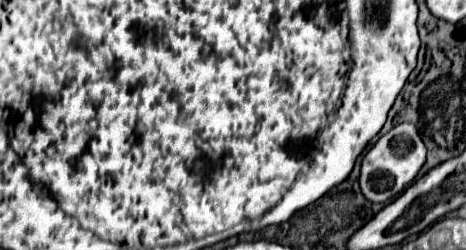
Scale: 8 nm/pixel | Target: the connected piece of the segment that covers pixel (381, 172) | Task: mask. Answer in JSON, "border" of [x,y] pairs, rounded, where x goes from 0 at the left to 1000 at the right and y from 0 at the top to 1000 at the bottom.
{"border":[[[882,492],[848,500],[835,532],[826,532],[783,620],[775,644],[775,700],[770,740],[779,780],[800,812],[830,812],[835,796],[848,796],[861,780],[895,708],[899,676],[912,652],[916,588],[903,564],[899,524]]]}

